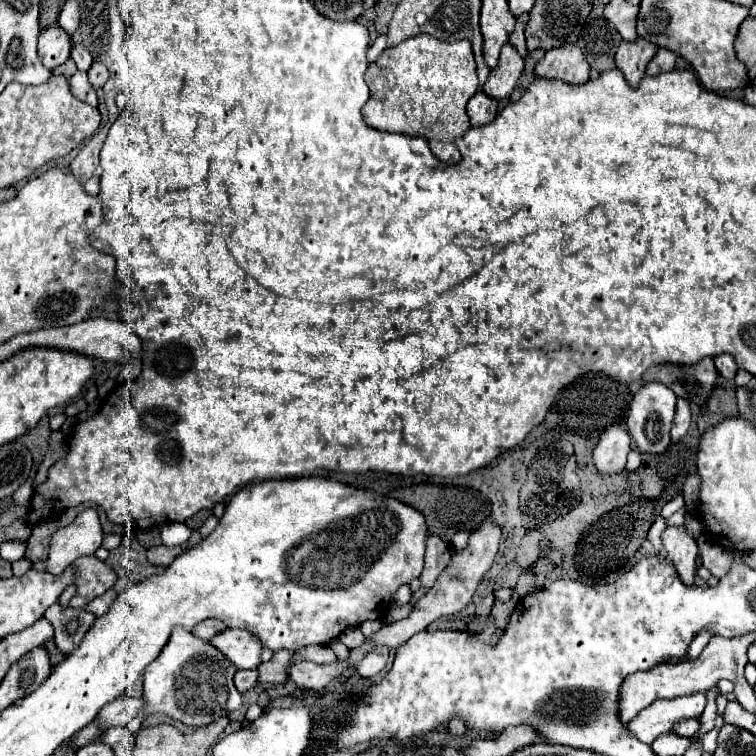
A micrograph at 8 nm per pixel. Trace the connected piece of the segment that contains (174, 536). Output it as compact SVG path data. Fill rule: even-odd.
M168 524L162 528L162 544L164 546L178 546L190 538L192 530L186 524Z

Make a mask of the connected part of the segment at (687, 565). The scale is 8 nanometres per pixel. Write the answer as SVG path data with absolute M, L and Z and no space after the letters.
M668 526L662 534L662 544L666 558L674 564L682 584L692 586L696 578L696 556L698 556L696 540L688 536L688 532L682 526Z

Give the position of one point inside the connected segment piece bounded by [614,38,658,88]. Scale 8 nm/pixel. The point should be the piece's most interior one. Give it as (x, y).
(632, 58)

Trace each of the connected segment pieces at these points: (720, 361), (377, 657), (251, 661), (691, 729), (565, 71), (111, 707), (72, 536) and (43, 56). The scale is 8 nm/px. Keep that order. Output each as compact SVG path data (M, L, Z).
M720 354L720 356L714 358L714 362L716 362L716 370L718 370L720 376L724 376L724 378L728 378L728 380L732 380L732 378L736 376L738 366L736 366L732 354Z
M380 648L372 650L366 658L362 658L360 662L356 662L354 670L362 676L362 678L374 678L388 662L388 652L382 652Z
M228 628L222 634L216 634L210 640L218 650L222 650L224 656L230 658L230 662L236 668L256 668L260 664L260 652L262 642L256 634L240 628Z
M690 718L690 720L678 720L678 722L672 726L672 732L678 734L678 736L690 738L690 736L698 730L698 726L700 726L700 722L694 720L694 718Z
M566 44L560 48L548 50L544 58L536 64L534 74L538 78L550 78L550 80L560 80L560 82L578 86L588 82L590 66L576 44Z
M122 694L120 698L108 702L104 710L100 710L98 718L102 728L112 728L112 726L126 726L136 714L140 714L144 708L144 698L132 698Z
M88 508L76 516L76 520L64 528L58 528L50 536L50 550L46 560L46 572L62 574L76 558L94 554L102 544L102 528L98 512Z
M60 26L42 30L38 38L38 56L48 70L54 70L56 66L64 64L70 58L70 50L70 36L64 30L60 30Z

